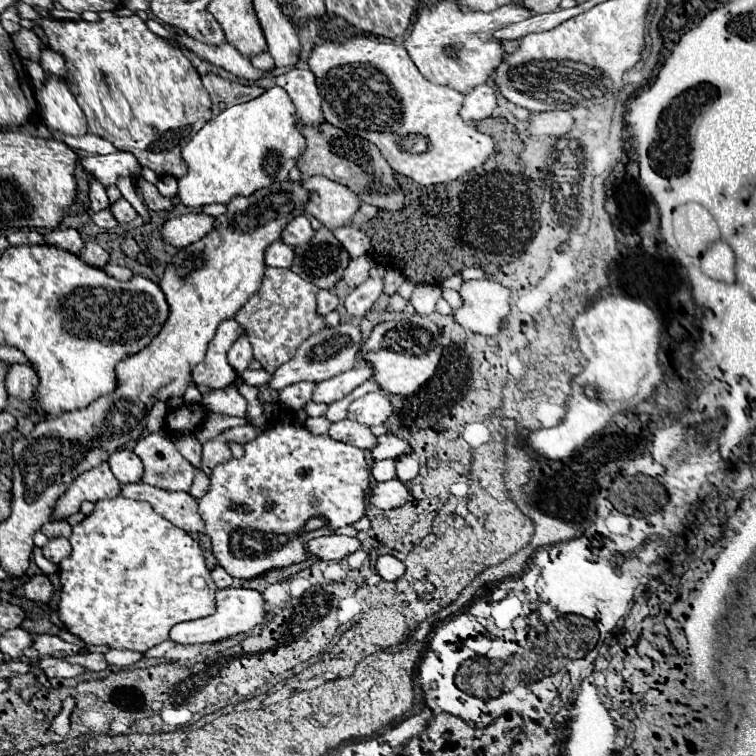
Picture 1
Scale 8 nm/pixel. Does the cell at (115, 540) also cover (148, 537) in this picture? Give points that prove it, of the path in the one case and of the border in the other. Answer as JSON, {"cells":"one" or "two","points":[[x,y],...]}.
{"cells":"one","points":[[132,536]]}

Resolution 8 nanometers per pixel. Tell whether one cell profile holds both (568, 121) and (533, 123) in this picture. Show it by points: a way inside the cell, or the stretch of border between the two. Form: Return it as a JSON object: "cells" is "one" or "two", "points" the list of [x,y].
{"cells":"one","points":[[551,122]]}

